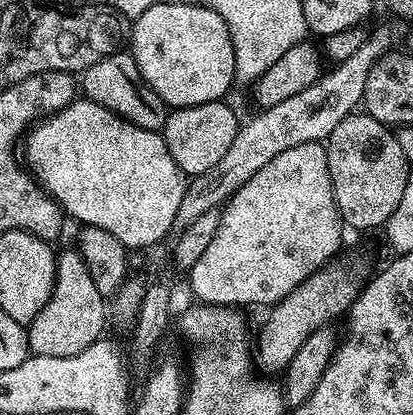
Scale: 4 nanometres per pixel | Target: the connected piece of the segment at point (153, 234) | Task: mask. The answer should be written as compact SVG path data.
M75 99L59 113L35 124L25 138L24 149L25 145L24 161L38 184L83 226L103 228L130 251L161 242L165 233L173 230L173 220L188 178L180 171L176 159L172 159L172 151L168 151L161 132L136 127L131 121L125 121L123 117L117 117L112 111L100 107L100 103L95 101Z

